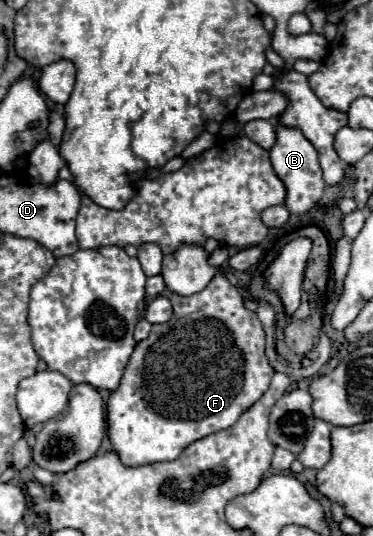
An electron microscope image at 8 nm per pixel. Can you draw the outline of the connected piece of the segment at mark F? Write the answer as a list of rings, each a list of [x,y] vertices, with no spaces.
[[[218,272],[202,292],[192,296],[172,294],[170,302],[174,316],[164,324],[154,324],[150,336],[136,344],[120,386],[110,392],[106,402],[108,438],[124,466],[174,460],[188,444],[230,428],[268,390],[274,376],[274,368],[264,352],[264,328],[258,316],[244,306],[242,294],[224,274]]]

